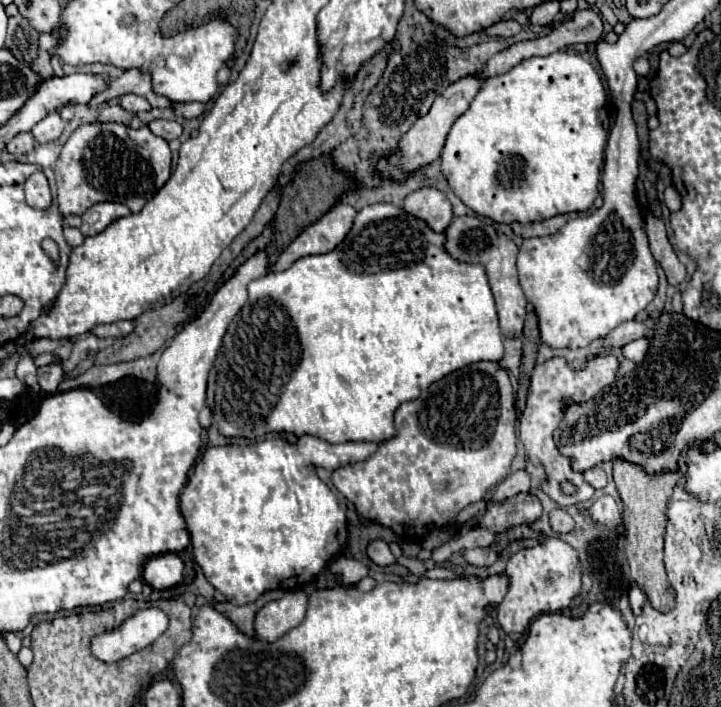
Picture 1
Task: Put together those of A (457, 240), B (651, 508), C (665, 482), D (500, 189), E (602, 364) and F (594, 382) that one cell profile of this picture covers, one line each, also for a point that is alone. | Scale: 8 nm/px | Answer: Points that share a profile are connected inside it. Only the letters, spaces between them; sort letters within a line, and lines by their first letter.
A
B C
D
E F

